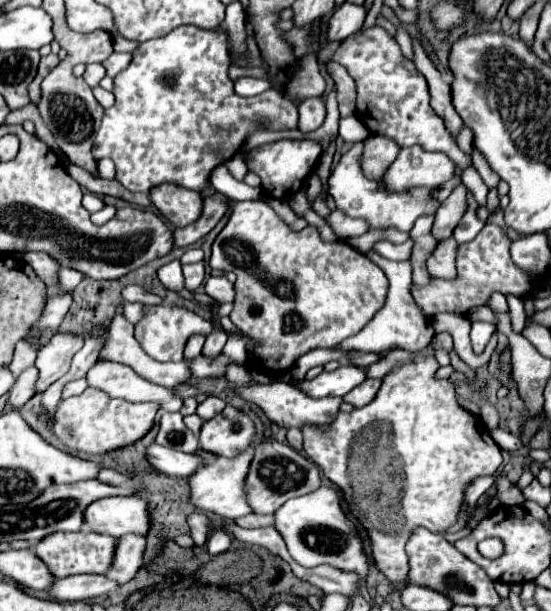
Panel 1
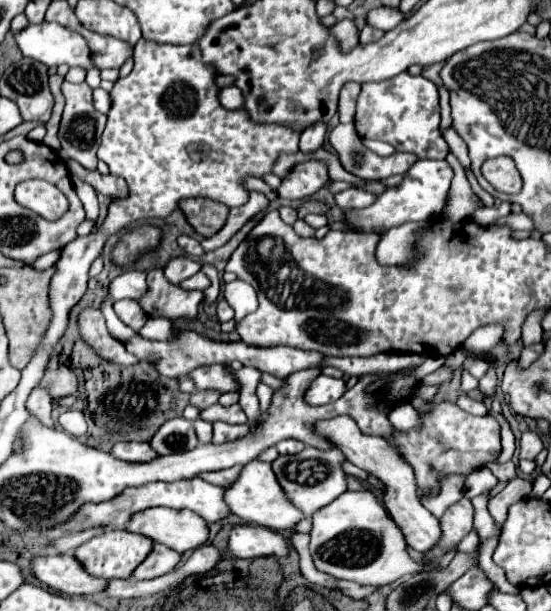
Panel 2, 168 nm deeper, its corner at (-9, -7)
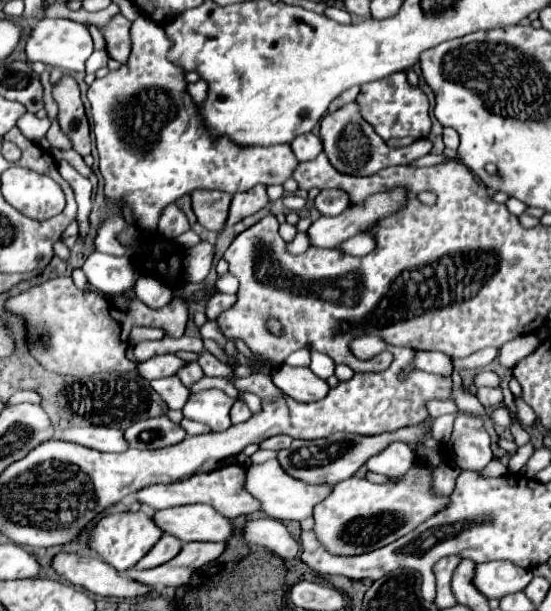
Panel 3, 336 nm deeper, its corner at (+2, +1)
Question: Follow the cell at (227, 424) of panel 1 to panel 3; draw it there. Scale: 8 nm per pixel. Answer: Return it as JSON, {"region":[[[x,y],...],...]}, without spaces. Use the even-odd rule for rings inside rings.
{"region":[[[204,389],[204,391],[190,395],[182,413],[186,419],[208,425],[212,431],[224,431],[232,425],[230,409],[234,403],[236,403],[236,399],[228,397],[220,389]]]}

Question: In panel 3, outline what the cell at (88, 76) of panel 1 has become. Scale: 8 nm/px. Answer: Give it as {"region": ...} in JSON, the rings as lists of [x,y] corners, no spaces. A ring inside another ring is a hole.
{"region":[[[44,17],[26,41],[26,55],[28,55],[30,63],[42,61],[46,65],[60,67],[66,71],[84,71],[84,63],[92,55],[92,37],[90,37],[86,25],[74,23],[70,19]]]}

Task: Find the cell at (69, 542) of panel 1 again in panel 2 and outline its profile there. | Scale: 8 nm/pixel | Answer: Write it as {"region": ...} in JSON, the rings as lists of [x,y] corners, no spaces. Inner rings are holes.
{"region":[[[123,529],[121,531],[105,531],[103,535],[95,535],[93,539],[83,543],[81,547],[77,547],[75,559],[93,577],[127,579],[127,577],[131,577],[135,567],[143,561],[143,557],[147,557],[147,551],[151,551],[151,549],[153,549],[153,541],[143,537],[143,535],[129,533],[129,531],[123,531]]]}

